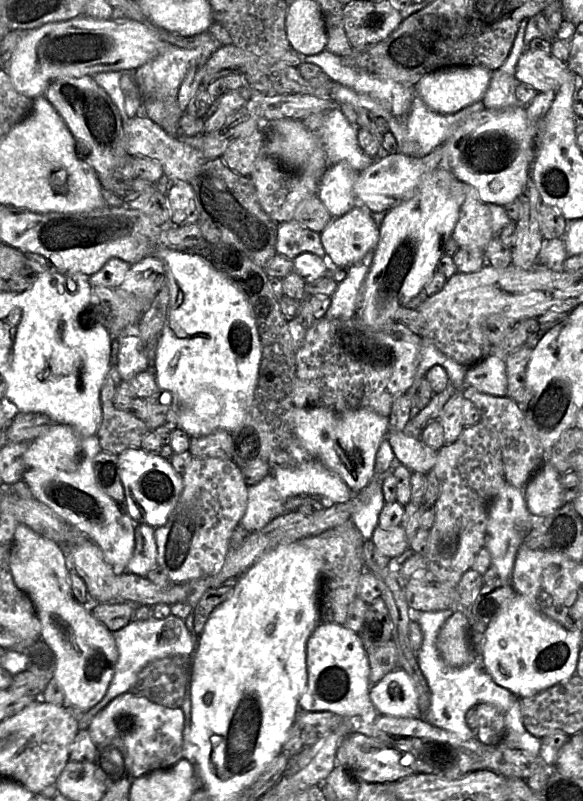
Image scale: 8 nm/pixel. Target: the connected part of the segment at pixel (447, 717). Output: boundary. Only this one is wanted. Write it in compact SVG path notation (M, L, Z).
M410 608L411 619L420 625L423 641L417 652L417 661L420 671L425 678L429 692L430 705L425 719L431 725L443 728L454 733L459 738L468 740L476 738L476 731L470 729L466 723L466 713L479 703L488 703L495 706L505 716L505 736L503 746L510 749L524 750L533 756L539 756L541 739L533 736L524 726L520 698L508 689L498 685L492 677L480 670L475 661L462 668L453 668L441 658L437 649L438 634L446 622L457 609L420 611Z

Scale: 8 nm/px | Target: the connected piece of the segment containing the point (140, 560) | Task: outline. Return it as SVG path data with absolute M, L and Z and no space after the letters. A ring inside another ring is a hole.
M136 523L135 547L125 572L146 576L156 565L155 528L145 523Z

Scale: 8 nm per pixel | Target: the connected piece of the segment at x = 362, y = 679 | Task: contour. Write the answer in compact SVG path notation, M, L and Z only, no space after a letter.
M320 622L307 640L306 663L308 682L299 699L299 709L330 711L341 717L359 717L362 725L374 724L380 714L369 698L369 660L357 632L345 625Z

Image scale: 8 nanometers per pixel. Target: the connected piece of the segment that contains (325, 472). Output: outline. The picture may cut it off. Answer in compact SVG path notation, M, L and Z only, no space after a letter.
M297 438L286 450L291 456L291 465L271 467L270 472L259 483L248 487L246 511L238 524L248 532L261 529L276 517L285 514L284 503L291 497L310 495L319 500L345 503L354 496L346 483L313 457Z

